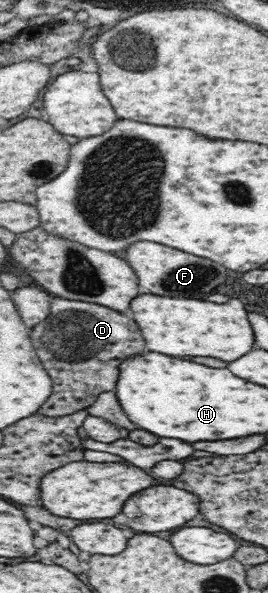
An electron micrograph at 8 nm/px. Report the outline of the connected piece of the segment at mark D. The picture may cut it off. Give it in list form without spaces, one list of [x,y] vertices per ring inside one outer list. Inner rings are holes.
[[[54,296],[50,314],[32,328],[32,344],[43,367],[53,380],[50,398],[37,410],[44,416],[66,416],[92,406],[98,395],[114,391],[120,376],[121,364],[130,357],[145,352],[145,340],[137,322],[130,314],[122,314],[100,304],[68,300]]]

